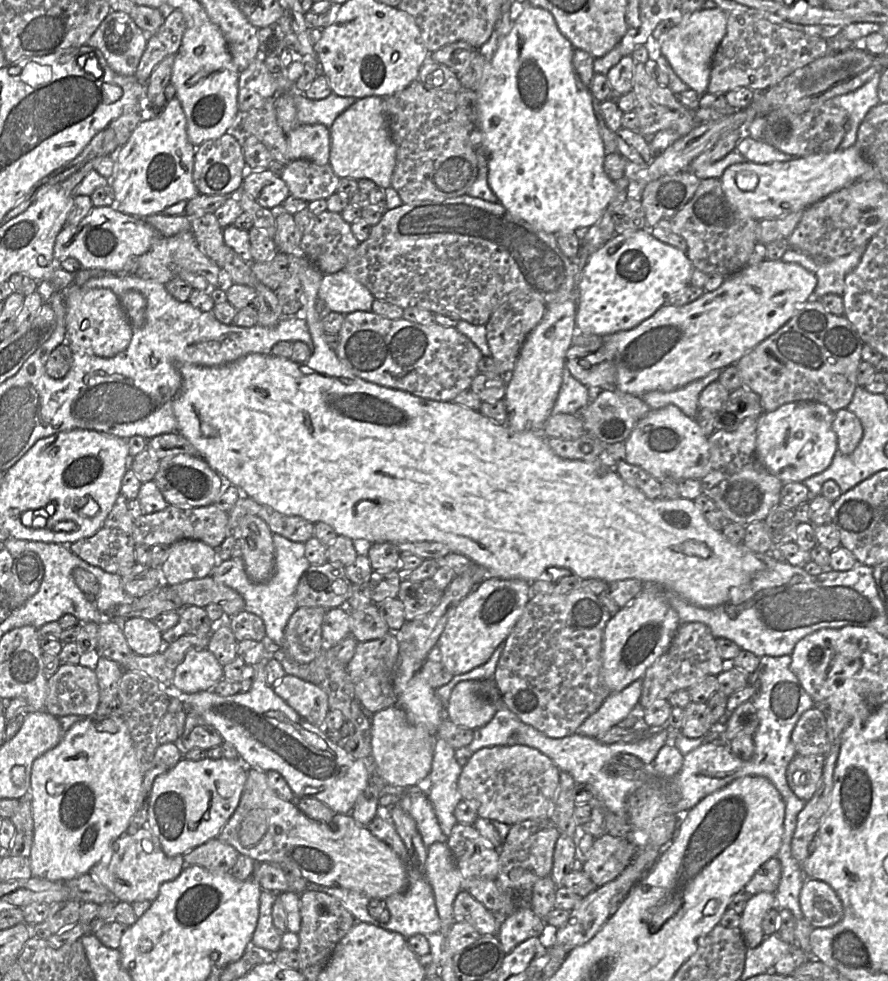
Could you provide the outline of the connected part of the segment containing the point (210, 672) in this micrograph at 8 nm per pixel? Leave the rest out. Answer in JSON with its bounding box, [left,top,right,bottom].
[171,648,223,694]

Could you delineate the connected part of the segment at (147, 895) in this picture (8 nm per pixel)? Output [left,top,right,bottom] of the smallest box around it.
[88,826,185,902]

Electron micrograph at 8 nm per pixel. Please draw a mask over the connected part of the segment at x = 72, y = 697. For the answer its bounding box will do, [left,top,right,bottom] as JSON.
[45,664,100,717]

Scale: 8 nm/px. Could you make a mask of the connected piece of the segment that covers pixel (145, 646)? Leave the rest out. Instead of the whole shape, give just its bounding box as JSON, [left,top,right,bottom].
[123,618,162,656]

